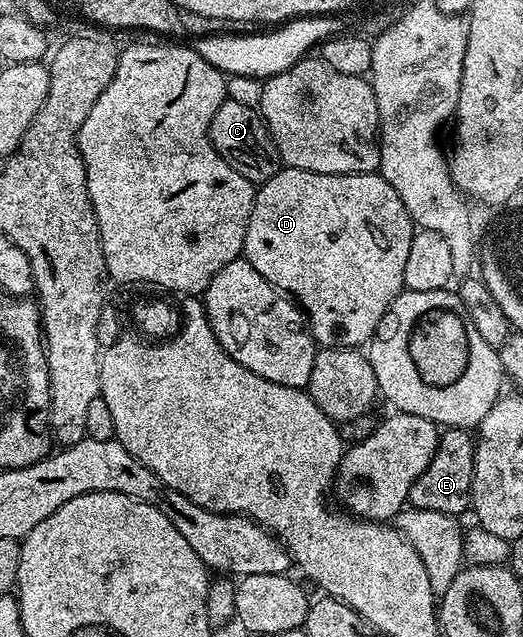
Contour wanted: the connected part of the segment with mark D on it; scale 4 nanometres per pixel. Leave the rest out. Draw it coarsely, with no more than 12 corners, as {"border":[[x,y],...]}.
{"border":[[284,166],[242,258],[316,344],[370,344],[417,228],[382,175]]}

